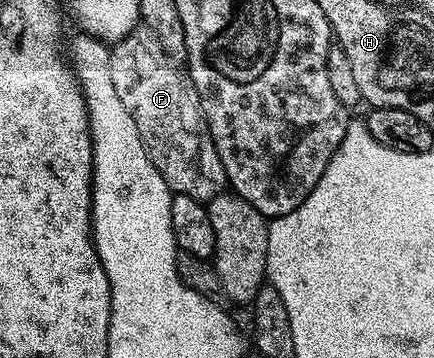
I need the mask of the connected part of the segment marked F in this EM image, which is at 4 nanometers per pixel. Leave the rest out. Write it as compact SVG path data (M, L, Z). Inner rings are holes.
M138 27L110 48L111 79L115 83L115 92L119 99L131 111L131 119L135 119L135 127L139 127L139 135L145 144L151 163L163 175L167 187L174 193L191 195L191 199L208 202L220 193L226 192L227 182L223 163L215 151L215 143L209 134L205 117L201 114L201 100L197 94L195 83L188 72L181 69L175 58L159 43L159 39L150 29Z

